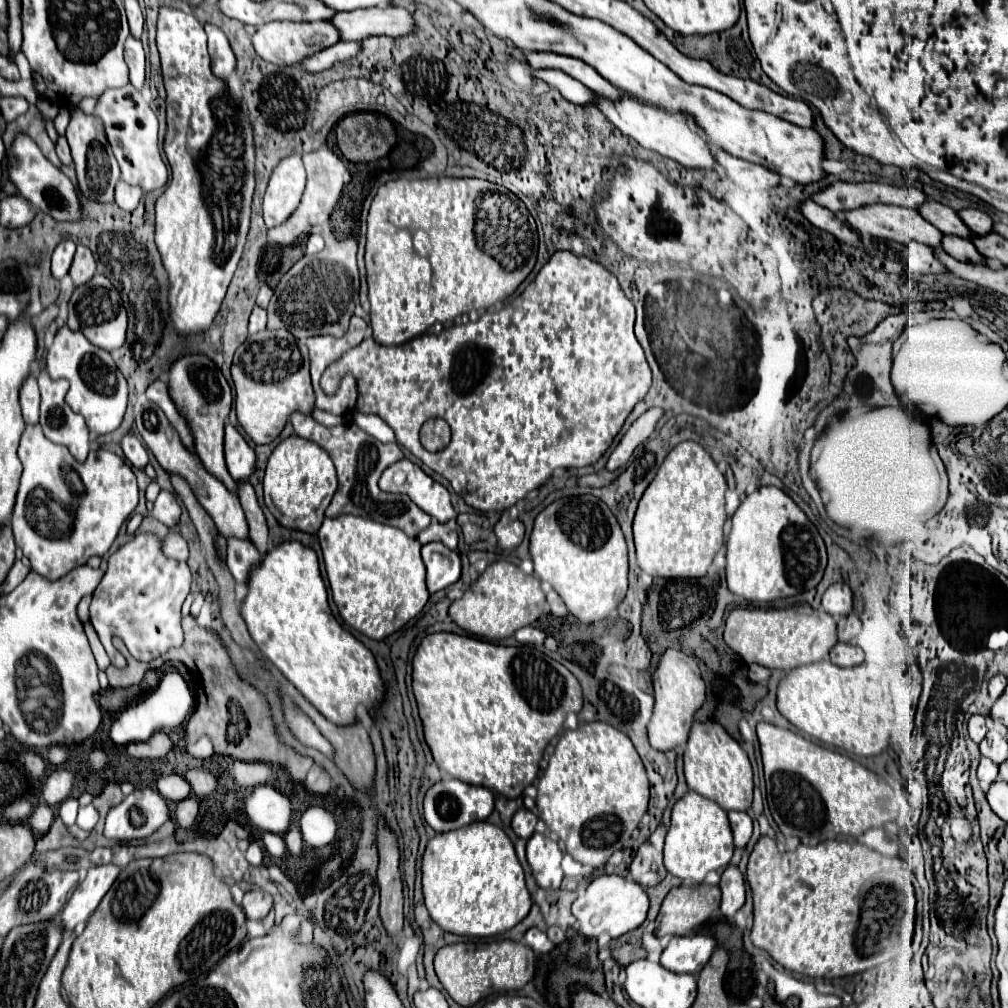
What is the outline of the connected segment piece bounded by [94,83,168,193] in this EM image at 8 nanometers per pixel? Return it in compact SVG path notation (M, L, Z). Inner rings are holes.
M130 83L120 89L106 89L106 93L98 97L94 115L100 117L104 123L112 153L120 165L122 181L142 187L144 193L164 187L168 181L168 169L158 149L158 119L150 105L142 99L140 91L136 91Z

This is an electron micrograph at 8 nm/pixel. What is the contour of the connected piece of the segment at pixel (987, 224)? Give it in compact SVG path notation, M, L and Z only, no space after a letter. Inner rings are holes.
M962 209L958 213L962 217L962 221L972 229L972 233L976 235L986 235L992 231L992 225L994 221L984 213L984 211L978 211L978 209Z

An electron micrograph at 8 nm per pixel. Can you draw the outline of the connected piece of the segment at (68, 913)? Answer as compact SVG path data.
M112 863L88 869L86 879L74 889L72 897L68 899L62 911L62 927L66 931L74 929L78 923L86 921L94 913L100 899L106 895L106 891L116 881L118 873L120 873L120 867Z

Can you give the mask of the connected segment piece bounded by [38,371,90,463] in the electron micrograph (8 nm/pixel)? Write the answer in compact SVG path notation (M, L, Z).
M42 371L38 377L38 385L42 395L40 427L44 435L50 441L68 447L74 459L84 463L90 451L90 433L86 429L84 419L78 413L74 413L64 401L64 395L68 391L68 381L66 379L50 381L48 373Z

